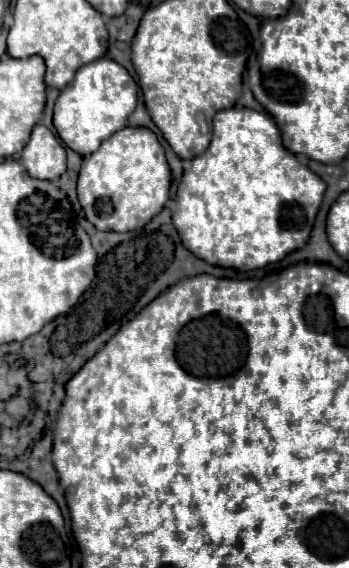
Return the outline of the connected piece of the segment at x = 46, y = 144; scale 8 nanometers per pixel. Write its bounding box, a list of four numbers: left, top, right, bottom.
[20,123,66,181]

